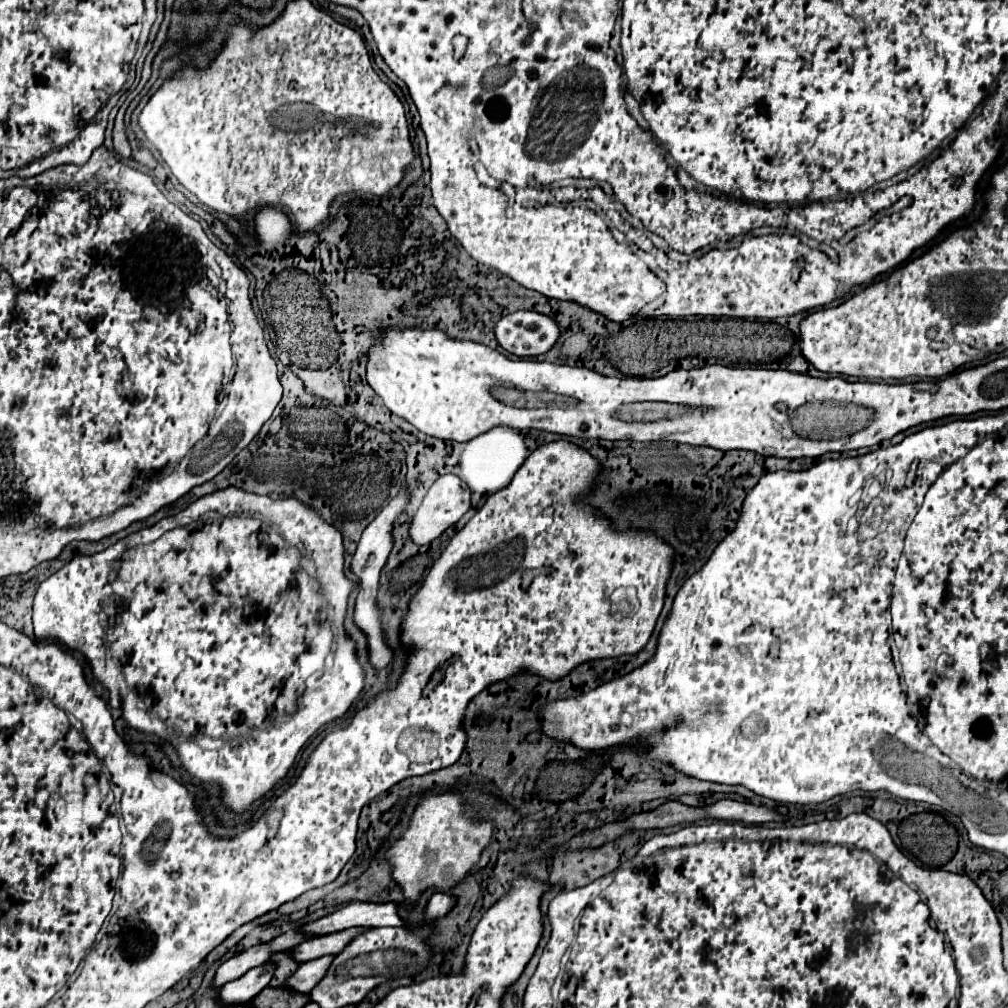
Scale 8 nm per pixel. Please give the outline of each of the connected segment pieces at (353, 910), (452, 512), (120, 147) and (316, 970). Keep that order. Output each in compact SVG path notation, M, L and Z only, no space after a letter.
M354 901L346 905L344 909L322 917L314 923L304 925L306 931L312 933L336 933L338 929L348 927L400 927L404 925L404 919L400 915L400 903L366 903L366 901Z
M458 475L440 477L424 497L410 523L414 543L426 545L442 535L470 509L470 487Z
M118 113L118 117L116 117L112 139L114 139L114 151L116 151L120 157L130 157L130 143L128 143L126 133L124 133L124 119L122 119L122 113Z
M318 957L318 959L312 959L308 963L302 963L298 967L298 971L286 981L286 987L294 987L296 991L302 989L302 991L312 991L328 973L330 965L332 965L332 959L334 957Z

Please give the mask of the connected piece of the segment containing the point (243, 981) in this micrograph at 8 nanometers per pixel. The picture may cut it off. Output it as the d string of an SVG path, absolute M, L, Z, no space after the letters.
M268 961L258 967L252 967L246 975L240 979L234 979L222 987L222 1003L242 1003L242 1001L252 1001L262 989L268 987L270 979L274 977L276 963Z

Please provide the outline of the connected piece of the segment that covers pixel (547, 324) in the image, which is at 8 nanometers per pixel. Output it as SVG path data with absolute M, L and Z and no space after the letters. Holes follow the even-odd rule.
M520 310L496 323L498 343L518 357L534 357L550 350L561 336L558 323L549 316ZM522 345L522 353L520 353Z

